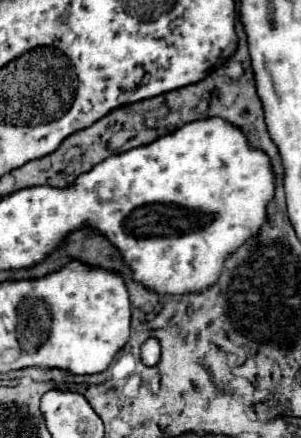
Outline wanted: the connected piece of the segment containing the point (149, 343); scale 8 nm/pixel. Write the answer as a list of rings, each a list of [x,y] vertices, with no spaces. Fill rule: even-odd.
[[[148,338],[140,348],[140,356],[142,356],[142,362],[146,366],[156,366],[158,360],[160,360],[160,340]]]

